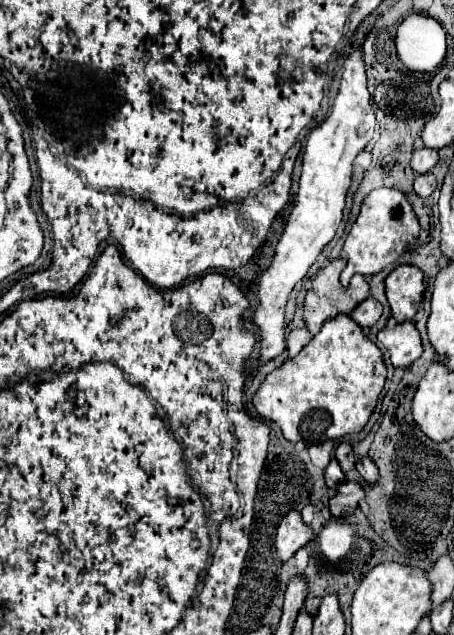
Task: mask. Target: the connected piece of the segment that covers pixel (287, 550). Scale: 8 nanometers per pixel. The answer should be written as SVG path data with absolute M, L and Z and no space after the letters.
M298 510L288 512L276 530L276 552L282 562L290 560L302 546L314 538L312 528L302 520Z

